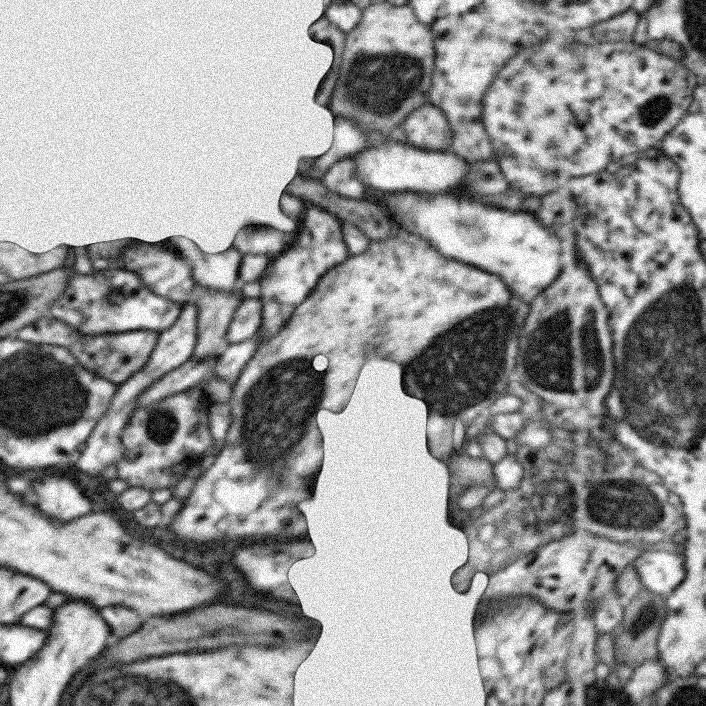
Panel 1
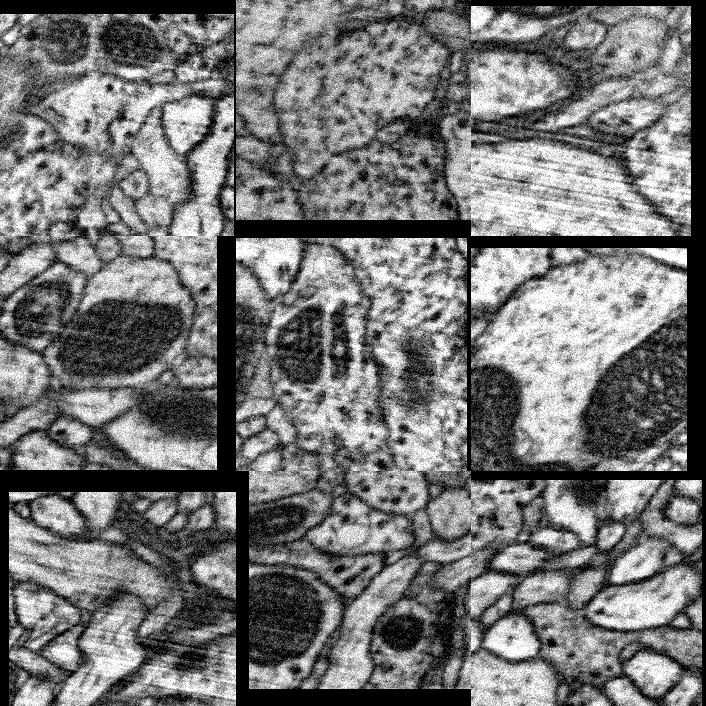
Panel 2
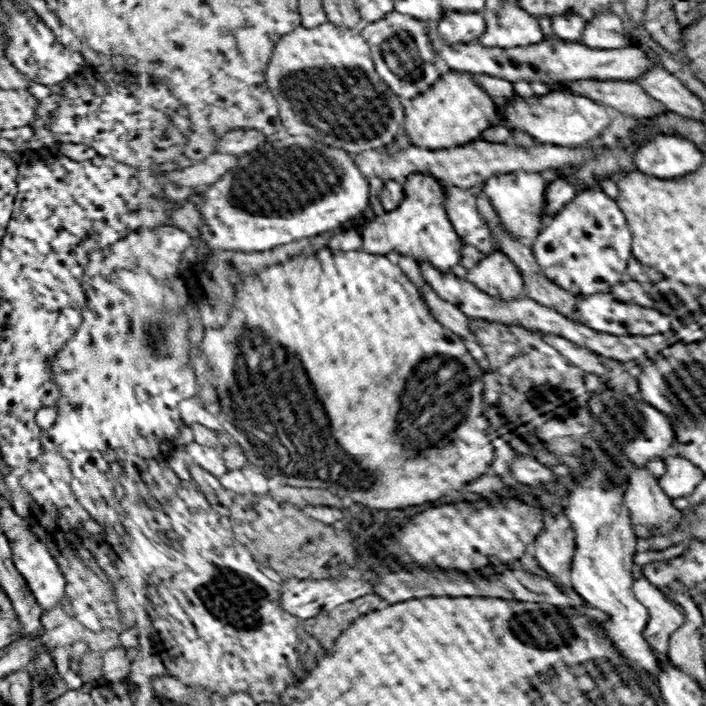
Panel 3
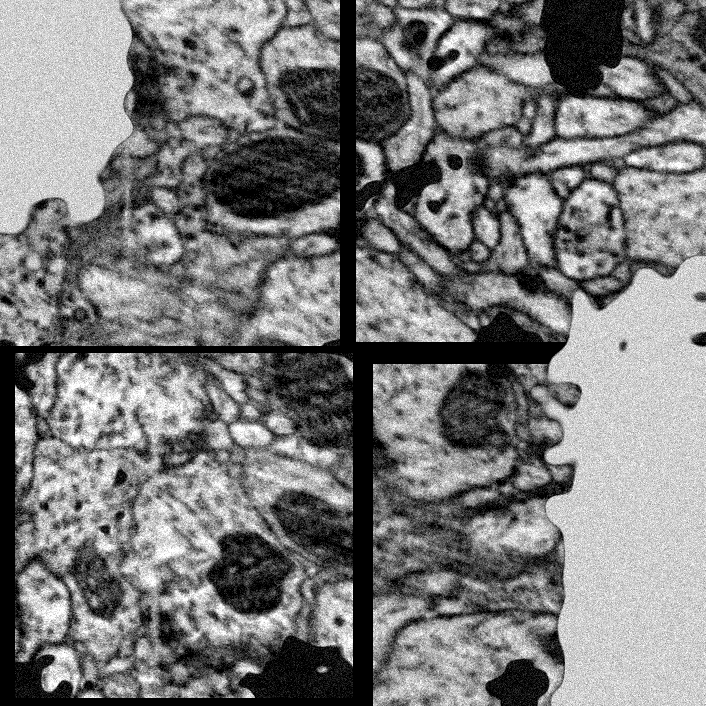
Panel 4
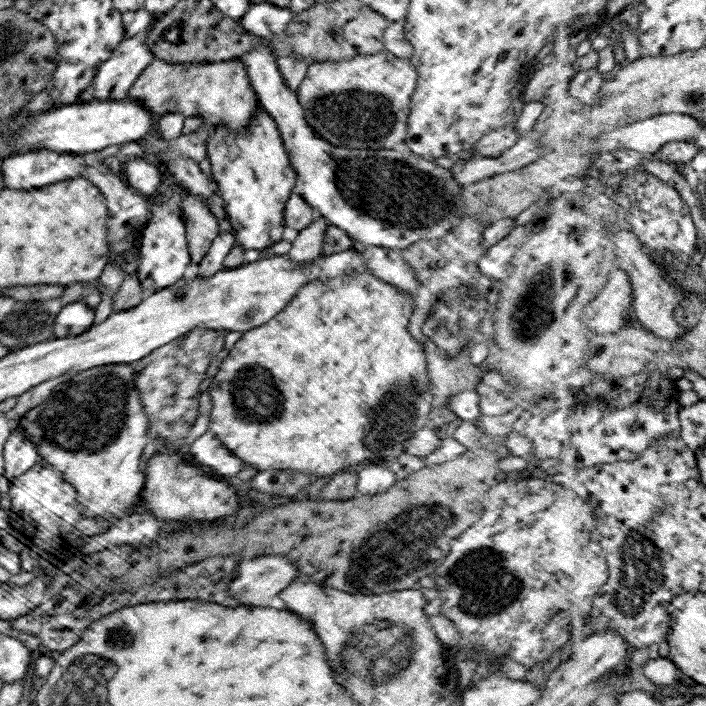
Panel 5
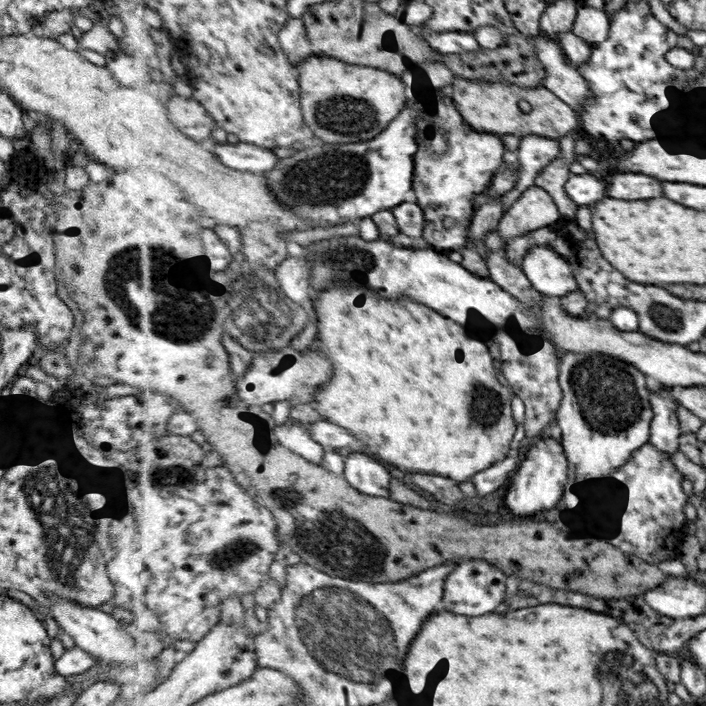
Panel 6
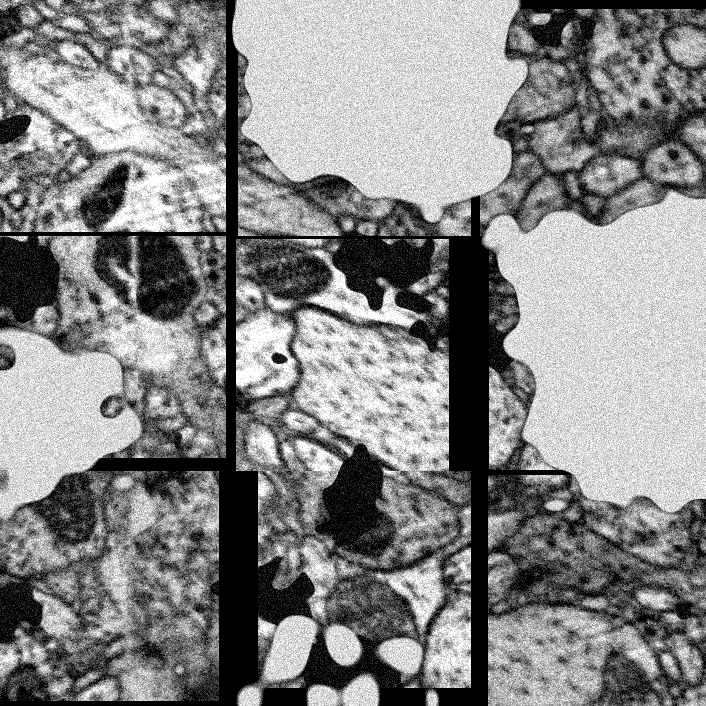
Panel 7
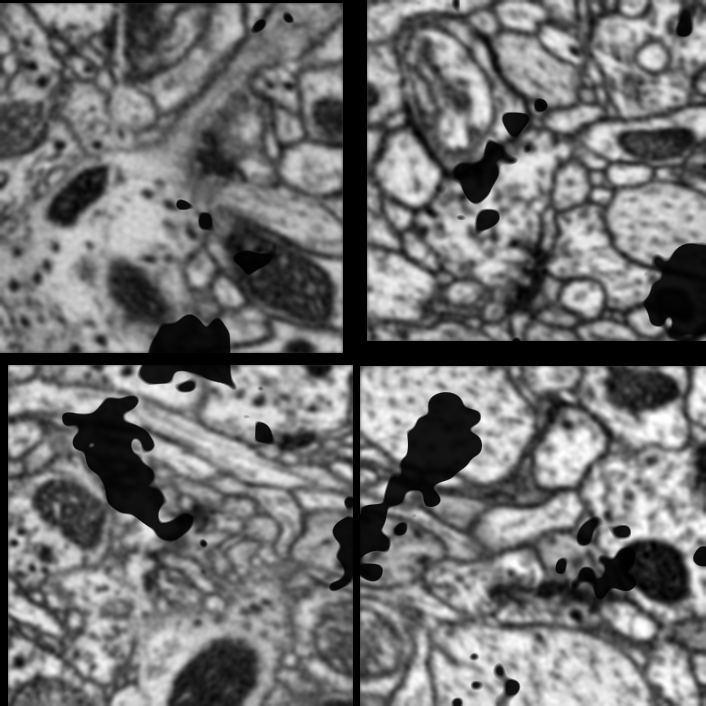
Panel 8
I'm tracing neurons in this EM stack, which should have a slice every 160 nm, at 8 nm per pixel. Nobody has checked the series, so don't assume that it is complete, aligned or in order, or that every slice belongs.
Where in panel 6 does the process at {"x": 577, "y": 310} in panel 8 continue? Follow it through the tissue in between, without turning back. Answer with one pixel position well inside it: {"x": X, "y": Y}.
{"x": 551, "y": 273}

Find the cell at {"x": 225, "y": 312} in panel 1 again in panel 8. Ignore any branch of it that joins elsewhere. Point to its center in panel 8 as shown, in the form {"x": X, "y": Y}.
{"x": 573, "y": 189}

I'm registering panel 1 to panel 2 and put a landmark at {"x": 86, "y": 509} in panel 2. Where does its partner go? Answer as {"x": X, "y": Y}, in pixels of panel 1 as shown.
{"x": 78, "y": 483}

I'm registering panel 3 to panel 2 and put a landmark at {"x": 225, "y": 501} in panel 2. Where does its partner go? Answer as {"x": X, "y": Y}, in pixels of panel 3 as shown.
{"x": 480, "y": 475}

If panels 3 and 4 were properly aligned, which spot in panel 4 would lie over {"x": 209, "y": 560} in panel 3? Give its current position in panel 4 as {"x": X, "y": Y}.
{"x": 228, "y": 541}

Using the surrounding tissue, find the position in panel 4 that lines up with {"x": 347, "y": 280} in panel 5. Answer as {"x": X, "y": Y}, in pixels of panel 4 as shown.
{"x": 360, "y": 267}

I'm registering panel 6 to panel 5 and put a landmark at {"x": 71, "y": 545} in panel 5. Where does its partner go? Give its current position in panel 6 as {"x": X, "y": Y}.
{"x": 625, "y": 541}

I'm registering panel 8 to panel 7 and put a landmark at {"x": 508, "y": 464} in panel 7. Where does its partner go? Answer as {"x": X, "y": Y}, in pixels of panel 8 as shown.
{"x": 508, "y": 469}

